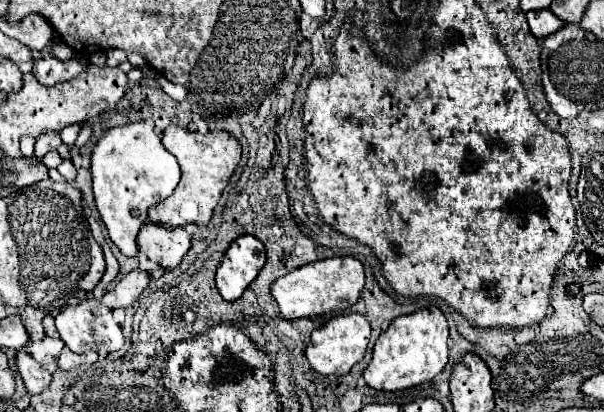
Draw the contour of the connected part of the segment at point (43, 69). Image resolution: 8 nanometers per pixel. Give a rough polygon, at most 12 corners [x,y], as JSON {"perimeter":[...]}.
{"perimeter":[[80,56],[66,62],[34,60],[34,76],[48,86],[66,82],[86,68]]}

